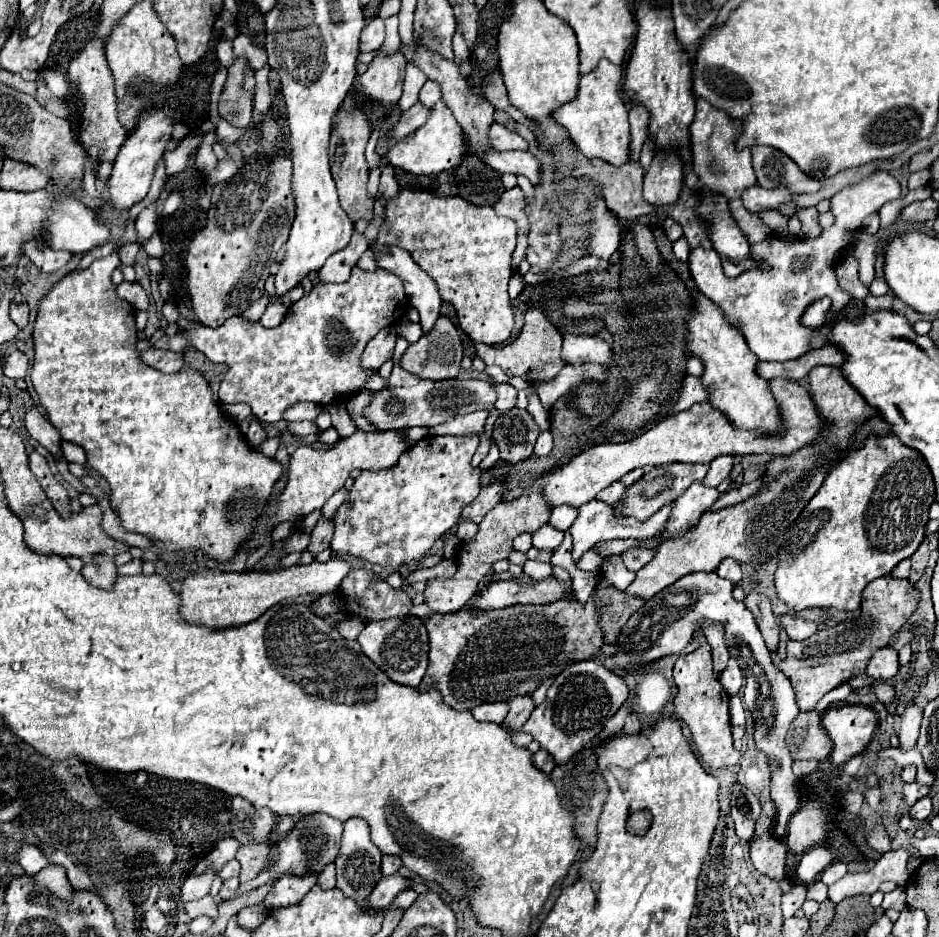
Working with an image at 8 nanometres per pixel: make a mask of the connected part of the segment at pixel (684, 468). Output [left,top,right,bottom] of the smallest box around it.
[614,463,710,521]

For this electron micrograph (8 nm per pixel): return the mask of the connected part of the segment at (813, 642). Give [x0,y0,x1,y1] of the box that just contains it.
[776,577,918,709]

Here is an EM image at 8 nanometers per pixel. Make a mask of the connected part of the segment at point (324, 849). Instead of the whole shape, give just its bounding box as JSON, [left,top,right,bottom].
[252,813,344,885]

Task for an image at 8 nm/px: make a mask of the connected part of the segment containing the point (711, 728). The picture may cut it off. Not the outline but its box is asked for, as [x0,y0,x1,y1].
[674,644,740,767]

